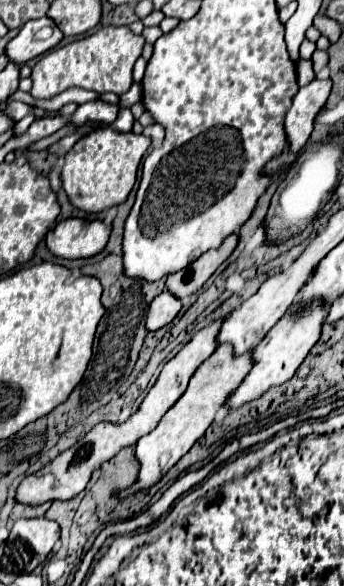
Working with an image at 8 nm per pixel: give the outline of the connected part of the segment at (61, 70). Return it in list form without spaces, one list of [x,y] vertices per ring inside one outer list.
[[[102,27],[94,35],[72,41],[44,55],[32,71],[34,85],[30,95],[34,99],[50,99],[68,87],[82,87],[98,93],[112,91],[116,95],[124,95],[134,83],[132,67],[140,57],[142,47],[144,47],[144,37],[134,35],[130,27]]]

